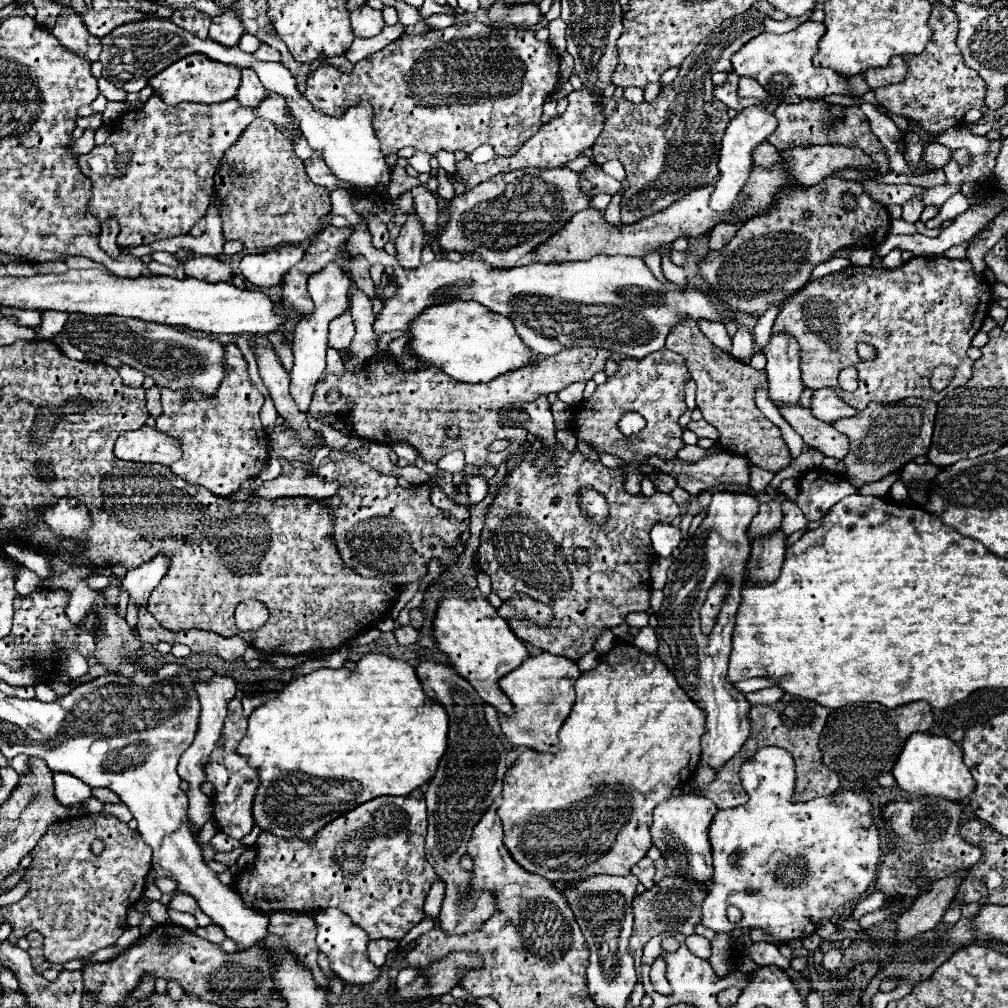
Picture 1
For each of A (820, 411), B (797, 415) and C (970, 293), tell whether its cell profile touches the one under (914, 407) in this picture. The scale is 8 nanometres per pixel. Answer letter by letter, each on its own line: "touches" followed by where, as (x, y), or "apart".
A: touches (844, 417)
B: touches (845, 436)
C: touches (883, 402)

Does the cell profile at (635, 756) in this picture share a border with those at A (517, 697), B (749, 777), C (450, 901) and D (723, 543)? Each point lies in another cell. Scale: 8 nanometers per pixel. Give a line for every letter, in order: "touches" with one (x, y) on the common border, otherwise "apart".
A: touches (561, 725)
B: apart
C: touches (501, 785)
D: touches (698, 707)

